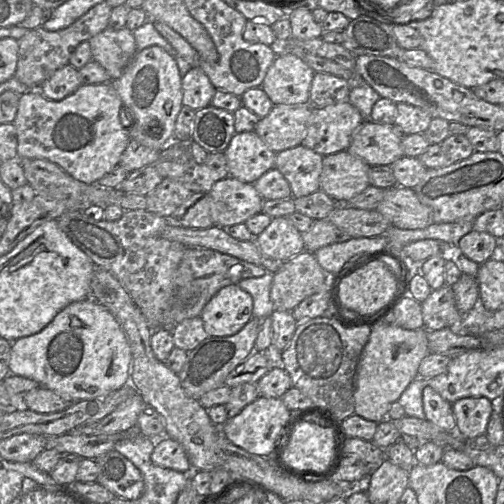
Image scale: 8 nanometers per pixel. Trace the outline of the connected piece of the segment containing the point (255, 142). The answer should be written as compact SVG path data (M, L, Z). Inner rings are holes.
M255 131L235 133L224 154L228 175L244 183L253 184L268 170L275 168L276 153L267 146Z

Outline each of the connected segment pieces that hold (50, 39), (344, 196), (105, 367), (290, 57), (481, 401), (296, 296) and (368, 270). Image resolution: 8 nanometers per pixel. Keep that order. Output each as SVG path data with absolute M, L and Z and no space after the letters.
M106 1L95 5L73 24L56 32L47 31L42 27L28 30L19 41L17 68L14 77L29 90L39 90L40 86L52 74L69 64L70 56L79 44L89 41L108 28L112 7Z
M347 150L324 156L319 190L345 204L370 186L370 167Z
M91 297L72 302L40 332L12 342L9 371L32 379L69 402L92 400L130 381L132 354L113 314Z
M280 52L269 67L261 88L273 105L309 103L309 91L316 72L302 59L291 52Z
M486 397L461 398L452 404L456 419L457 432L465 440L486 434L487 426L492 412L496 407Z
M304 250L300 254L281 263L273 274L270 297L277 310L292 311L303 299L320 290L328 290L333 274L330 276L317 262L313 252Z
M373 261L346 277L339 287L343 307L361 317L378 314L392 298L396 279L387 266Z

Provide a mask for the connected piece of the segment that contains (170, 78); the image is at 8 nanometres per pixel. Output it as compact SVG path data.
M159 46L137 51L123 74L114 82L123 105L134 115L130 139L148 148L162 151L174 141L177 116L183 107L182 78L175 59Z

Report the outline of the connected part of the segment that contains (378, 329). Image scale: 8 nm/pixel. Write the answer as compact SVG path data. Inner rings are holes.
M383 322L371 327L368 342L359 357L354 377L354 414L376 423L387 418L391 405L418 375L421 361L430 353L425 328L407 330Z

